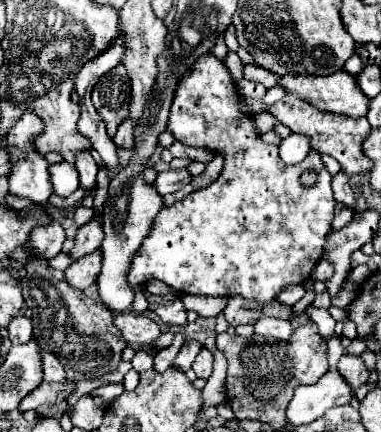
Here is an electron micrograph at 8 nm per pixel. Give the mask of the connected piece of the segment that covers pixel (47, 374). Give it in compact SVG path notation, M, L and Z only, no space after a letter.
M43 353L43 379L47 383L63 383L65 369L53 353Z

